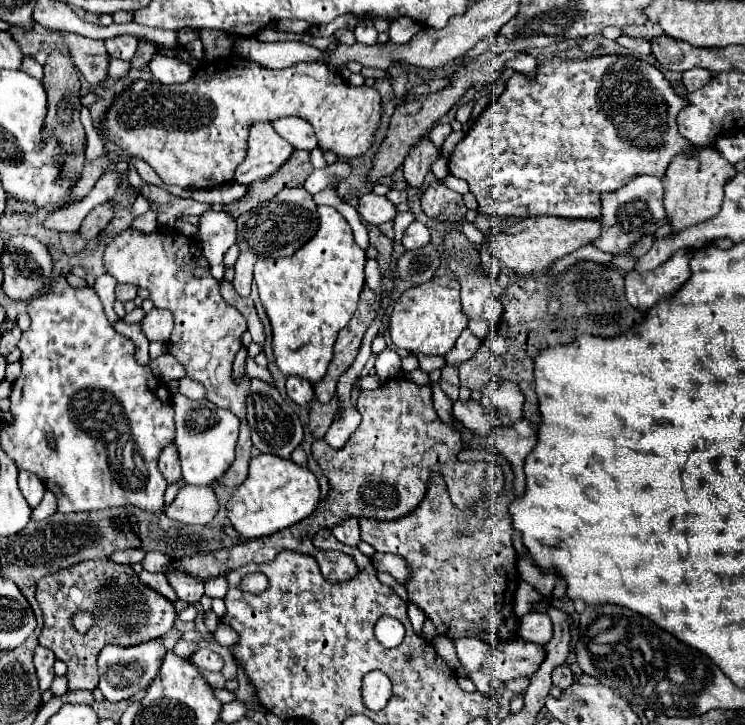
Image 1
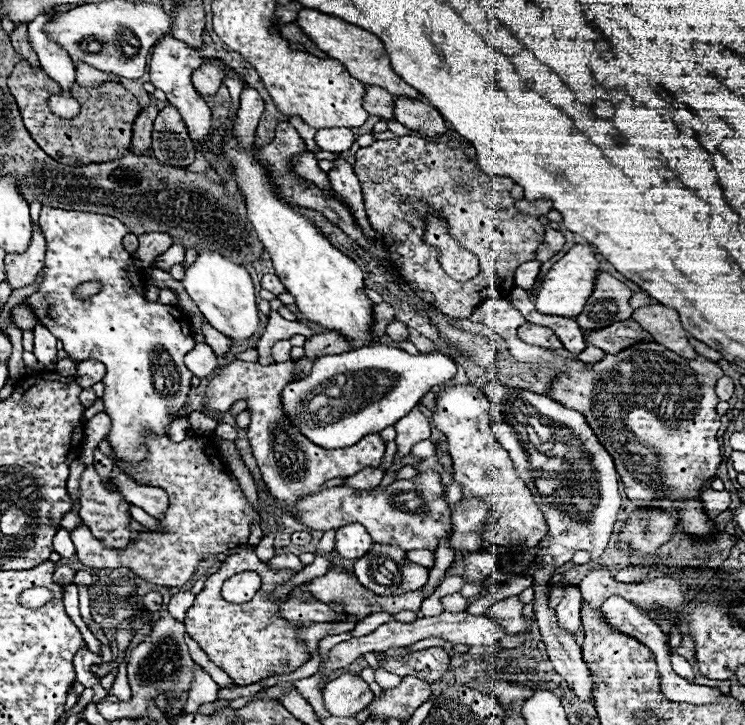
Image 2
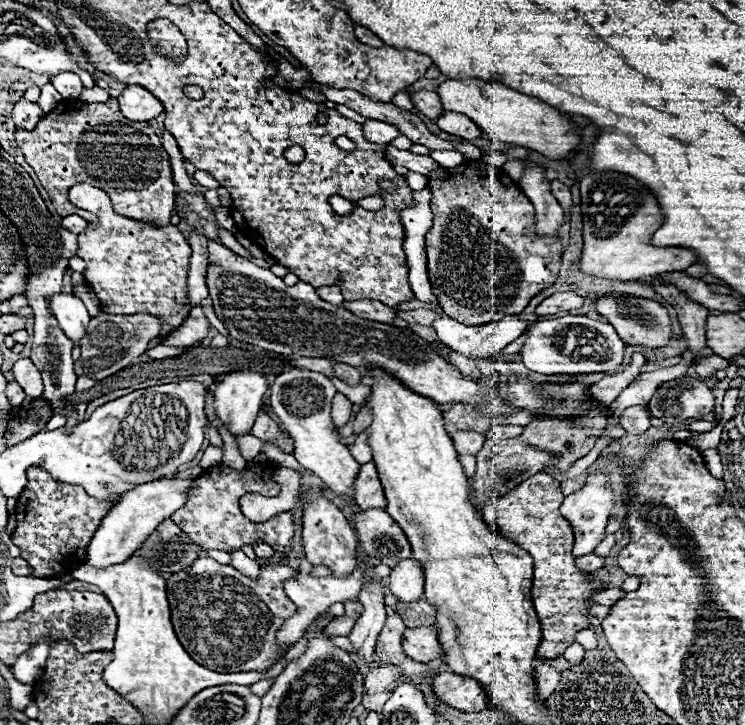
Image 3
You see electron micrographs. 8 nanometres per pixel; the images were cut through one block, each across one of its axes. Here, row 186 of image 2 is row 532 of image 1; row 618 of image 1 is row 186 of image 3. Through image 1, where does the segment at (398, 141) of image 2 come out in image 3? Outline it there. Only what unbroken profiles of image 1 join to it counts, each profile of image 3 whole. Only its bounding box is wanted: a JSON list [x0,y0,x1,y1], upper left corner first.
[426,162,562,324]

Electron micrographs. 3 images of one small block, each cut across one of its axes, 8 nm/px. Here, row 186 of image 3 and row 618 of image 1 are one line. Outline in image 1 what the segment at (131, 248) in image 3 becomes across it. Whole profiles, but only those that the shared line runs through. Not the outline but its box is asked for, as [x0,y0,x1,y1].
[72,612,94,634]

